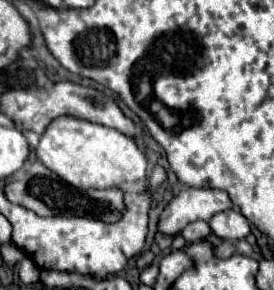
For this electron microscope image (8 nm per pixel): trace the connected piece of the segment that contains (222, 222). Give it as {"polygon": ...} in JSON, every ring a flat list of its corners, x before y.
{"polygon":[[225,210,225,212,215,214,209,220,209,226,213,234,219,236,221,240,241,240,251,230,247,218,239,210]]}

